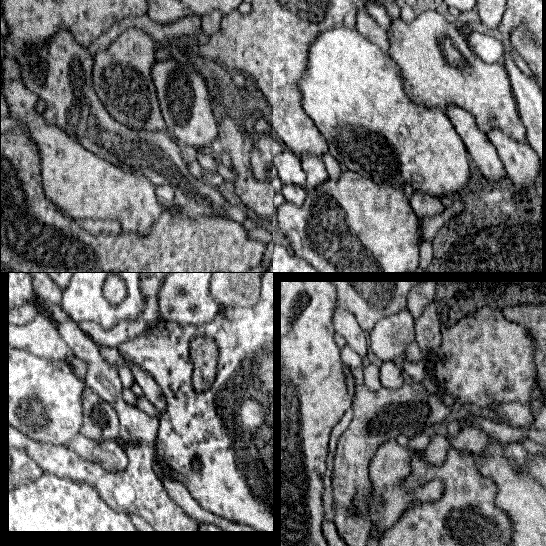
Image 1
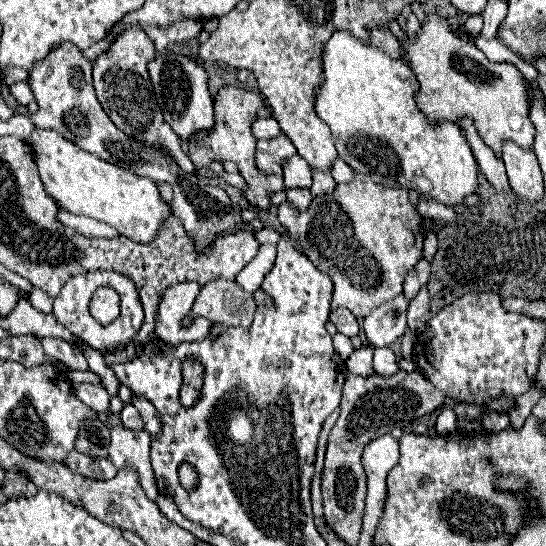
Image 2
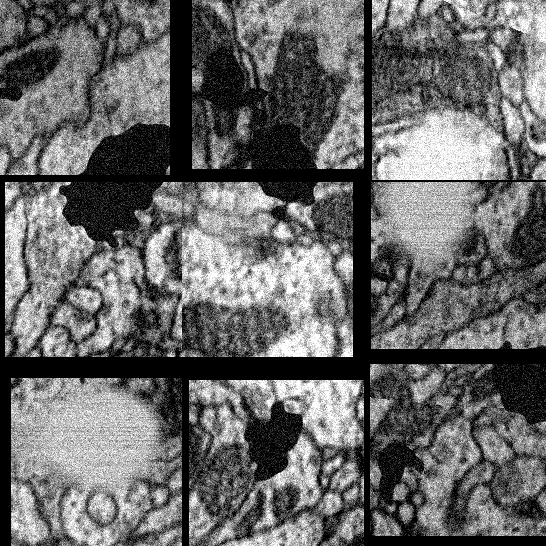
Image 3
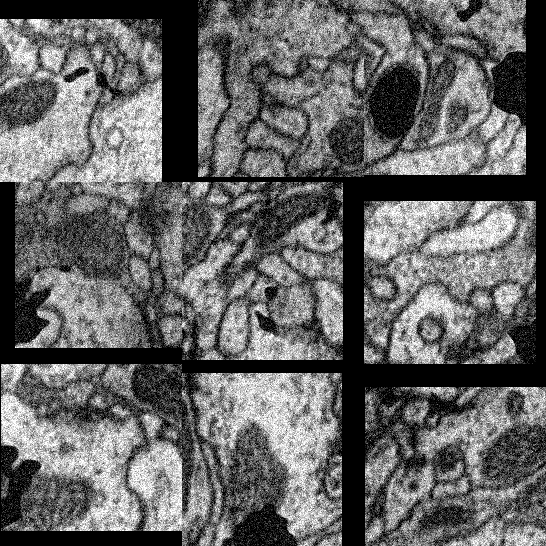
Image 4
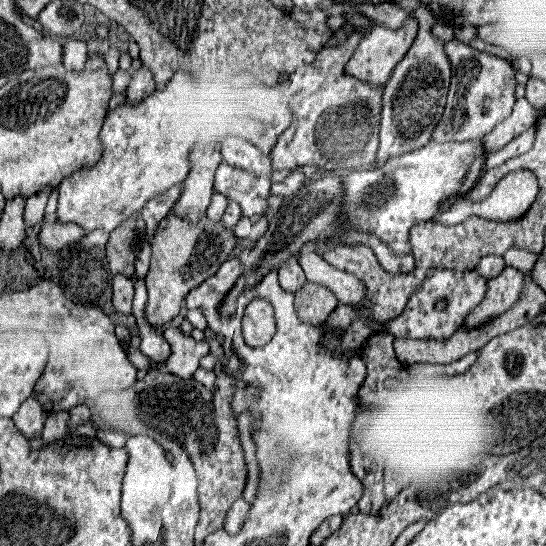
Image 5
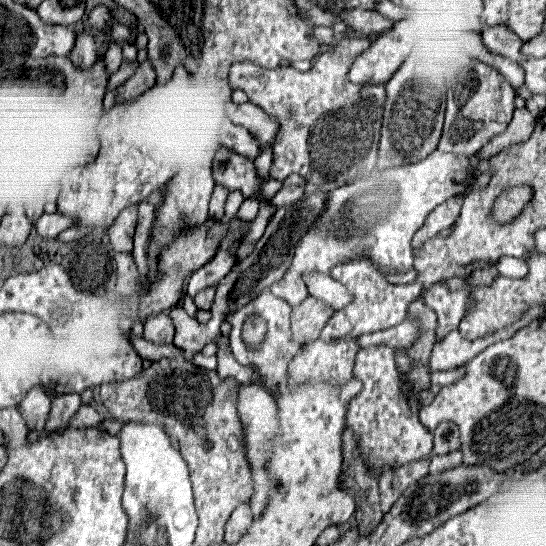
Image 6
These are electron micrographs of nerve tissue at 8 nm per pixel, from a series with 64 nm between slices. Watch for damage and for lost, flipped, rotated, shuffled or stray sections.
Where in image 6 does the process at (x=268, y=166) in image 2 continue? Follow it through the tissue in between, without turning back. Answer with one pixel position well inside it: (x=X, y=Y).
(x=237, y=139)

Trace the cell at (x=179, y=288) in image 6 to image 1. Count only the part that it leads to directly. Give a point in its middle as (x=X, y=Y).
(x=361, y=236)

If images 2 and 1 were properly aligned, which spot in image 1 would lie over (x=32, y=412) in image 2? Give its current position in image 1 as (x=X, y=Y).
(x=41, y=397)

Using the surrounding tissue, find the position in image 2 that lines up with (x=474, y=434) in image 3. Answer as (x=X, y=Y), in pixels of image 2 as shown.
(x=272, y=259)

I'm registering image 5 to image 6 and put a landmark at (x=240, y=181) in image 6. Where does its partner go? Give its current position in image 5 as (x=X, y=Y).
(x=236, y=193)

